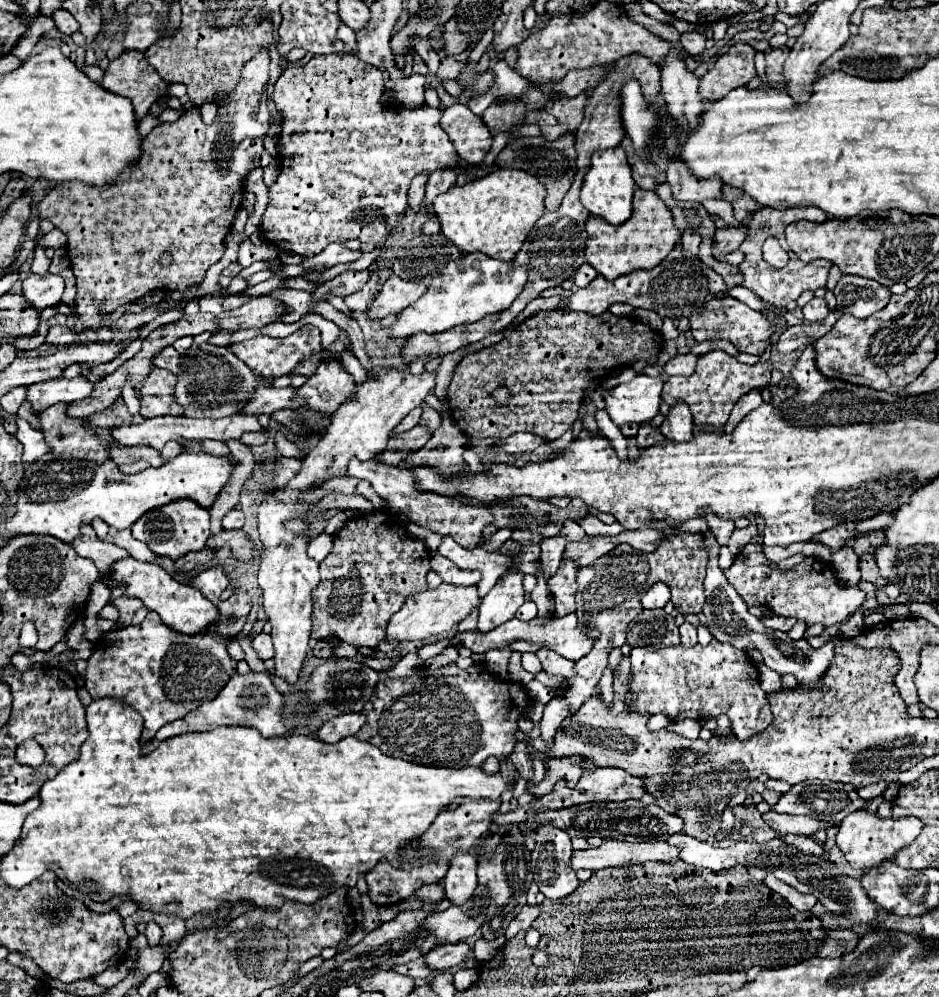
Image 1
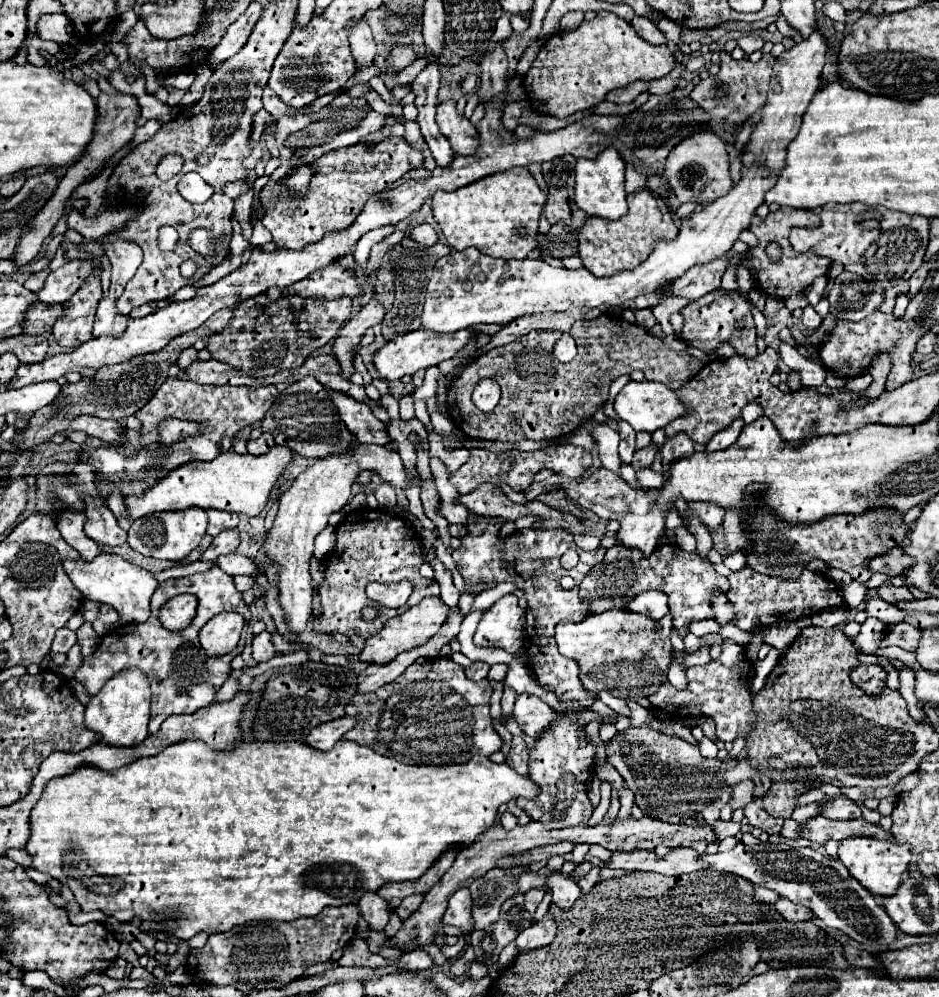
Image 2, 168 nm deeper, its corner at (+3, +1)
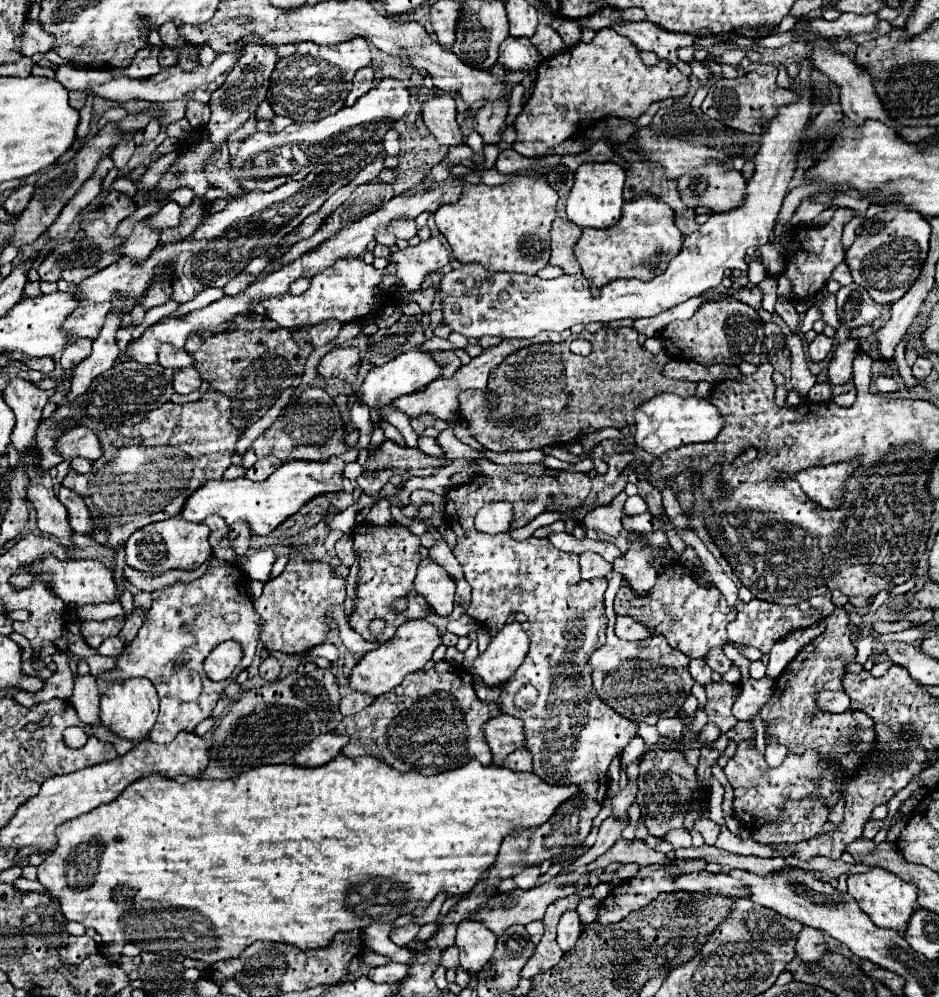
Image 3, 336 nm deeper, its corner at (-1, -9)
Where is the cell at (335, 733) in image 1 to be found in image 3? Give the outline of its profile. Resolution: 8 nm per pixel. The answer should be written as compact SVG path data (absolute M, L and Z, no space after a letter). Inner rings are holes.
M335 733L319 735L295 755L293 763L303 767L319 767L323 763L329 763L335 755L339 755L347 743L349 743L347 735L335 735Z

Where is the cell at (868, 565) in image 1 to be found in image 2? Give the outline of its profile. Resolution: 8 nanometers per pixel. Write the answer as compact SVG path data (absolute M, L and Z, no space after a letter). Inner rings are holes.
M881 585L879 587L879 597L887 603L897 603L897 601L911 601L913 595L909 593L907 587L893 587L893 585Z

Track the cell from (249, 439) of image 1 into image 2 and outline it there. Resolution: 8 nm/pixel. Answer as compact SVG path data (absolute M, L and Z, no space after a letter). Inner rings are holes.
M263 433L259 439L253 439L247 443L247 453L251 455L265 455L267 451L271 451L271 447L275 447L275 441L269 433Z

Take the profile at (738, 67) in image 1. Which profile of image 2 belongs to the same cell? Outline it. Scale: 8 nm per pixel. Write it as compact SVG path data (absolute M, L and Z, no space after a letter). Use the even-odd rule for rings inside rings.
M721 53L721 69L715 77L707 77L703 79L699 85L693 87L693 91L689 93L693 101L697 101L701 105L701 109L705 109L711 117L723 121L729 113L739 111L745 117L751 117L757 113L757 109L763 107L765 99L767 99L767 89L769 89L769 79L771 79L771 69L773 69L773 55L765 53L761 57L759 63L753 63L749 59L741 59L735 61L731 59L729 53Z

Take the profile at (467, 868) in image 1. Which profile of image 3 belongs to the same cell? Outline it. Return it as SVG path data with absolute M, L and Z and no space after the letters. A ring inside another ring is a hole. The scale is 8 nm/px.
M467 919L457 925L457 947L461 951L461 967L469 973L477 973L495 951L497 935L493 935L481 921Z

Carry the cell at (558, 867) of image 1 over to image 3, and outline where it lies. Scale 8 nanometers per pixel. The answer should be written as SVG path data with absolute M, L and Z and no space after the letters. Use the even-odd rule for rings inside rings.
M569 909L561 915L561 921L557 925L557 943L563 951L571 951L577 937L581 933L581 921L579 921L579 915L577 911Z

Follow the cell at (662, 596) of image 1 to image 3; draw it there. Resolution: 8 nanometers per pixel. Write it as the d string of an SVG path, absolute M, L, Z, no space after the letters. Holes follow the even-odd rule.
M617 617L617 623L615 623L615 635L619 639L627 639L627 641L641 641L641 639L647 639L653 635L653 627L641 623L641 621L635 621L633 617Z

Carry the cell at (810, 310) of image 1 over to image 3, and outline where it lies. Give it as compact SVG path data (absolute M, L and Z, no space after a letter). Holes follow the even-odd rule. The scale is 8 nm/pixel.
M819 333L809 345L807 345L807 351L809 351L809 357L813 361L823 361L827 357L827 353L831 351L831 345L833 345L833 339L825 337L823 333Z

